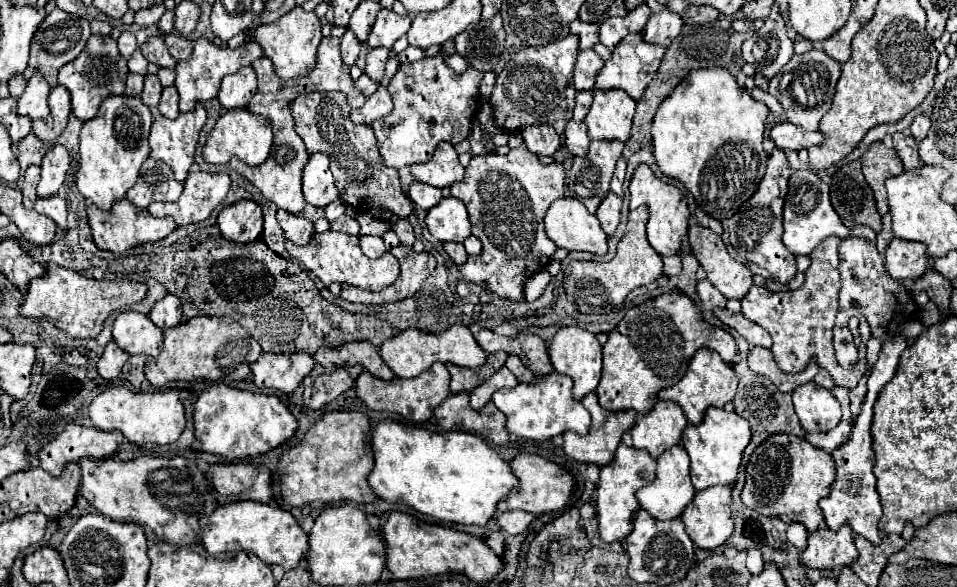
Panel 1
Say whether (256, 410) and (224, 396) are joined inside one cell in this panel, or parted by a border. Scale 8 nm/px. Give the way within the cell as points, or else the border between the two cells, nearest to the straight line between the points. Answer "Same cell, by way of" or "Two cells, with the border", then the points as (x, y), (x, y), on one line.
Same cell, by way of (240, 400)

